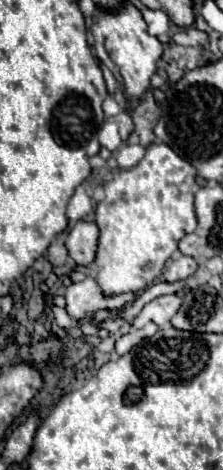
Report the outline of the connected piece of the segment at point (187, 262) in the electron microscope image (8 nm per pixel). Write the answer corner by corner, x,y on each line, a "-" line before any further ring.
178,257
174,261
168,263
168,267
164,269
164,279
166,281
180,281
180,279
188,279
190,275
194,275
194,271
198,269
198,263
192,257

